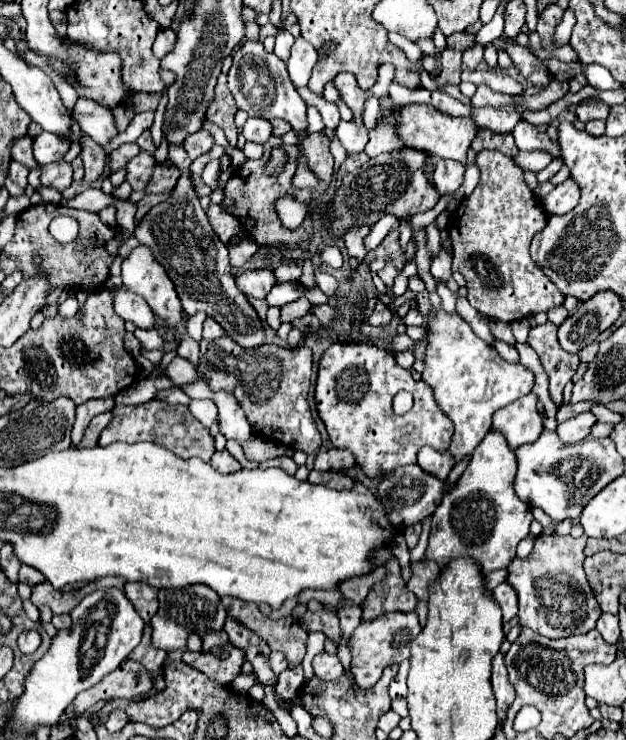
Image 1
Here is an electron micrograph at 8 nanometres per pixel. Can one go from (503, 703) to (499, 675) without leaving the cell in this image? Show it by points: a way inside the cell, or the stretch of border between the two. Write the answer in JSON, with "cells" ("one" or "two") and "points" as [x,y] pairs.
{"cells":"one","points":[[502,689]]}

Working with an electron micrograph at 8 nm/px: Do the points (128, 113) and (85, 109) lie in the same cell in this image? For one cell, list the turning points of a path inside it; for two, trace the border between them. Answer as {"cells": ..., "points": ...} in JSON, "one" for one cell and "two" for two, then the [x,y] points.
{"cells":"two","points":[[113,109],[113,115],[119,133]]}

